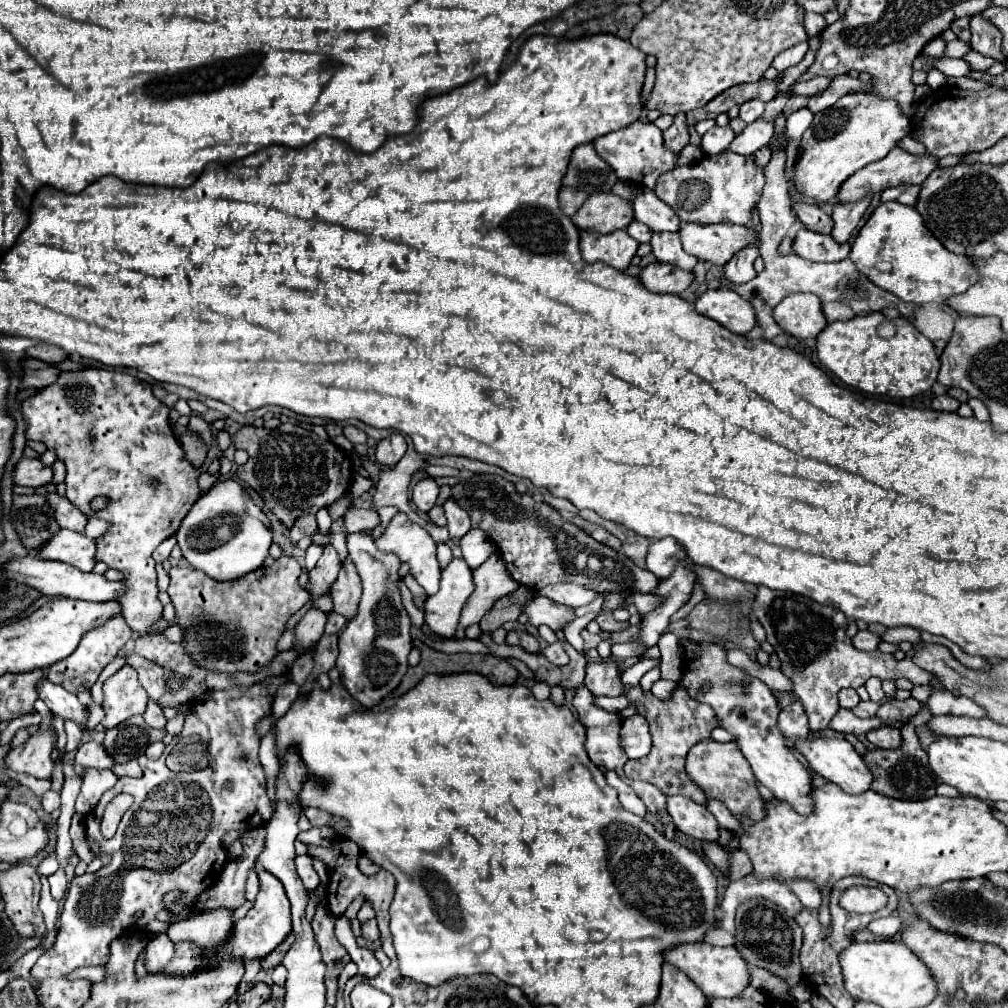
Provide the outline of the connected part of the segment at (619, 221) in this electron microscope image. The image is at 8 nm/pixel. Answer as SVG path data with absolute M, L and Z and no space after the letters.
M613 193L589 195L581 209L571 217L579 229L591 229L593 233L611 233L615 229L623 229L631 223L631 219L631 203Z

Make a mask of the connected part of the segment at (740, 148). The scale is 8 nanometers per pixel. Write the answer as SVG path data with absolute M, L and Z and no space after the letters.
M773 121L749 123L739 135L735 135L729 149L735 153L743 153L743 155L755 153L757 149L761 149L763 145L769 143L771 133L773 133Z

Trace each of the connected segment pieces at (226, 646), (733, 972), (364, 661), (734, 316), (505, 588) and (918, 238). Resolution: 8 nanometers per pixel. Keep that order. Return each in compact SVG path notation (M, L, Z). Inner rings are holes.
M281 555L281 559L277 559L275 565L271 567L261 567L233 581L215 581L203 571L193 569L193 567L173 567L169 571L171 583L167 591L175 607L177 625L183 631L183 641L179 645L183 647L191 663L207 671L217 671L217 673L241 673L243 671L249 675L255 675L263 667L267 667L279 653L277 641L283 635L289 617L295 611L299 611L311 597L297 583L299 573L301 573L299 563L287 555Z
M705 941L681 943L663 949L663 959L681 969L707 997L735 997L749 983L747 963L741 959L735 947L715 947Z
M365 531L347 535L347 549L349 557L355 559L359 577L363 581L363 597L359 601L357 615L339 633L337 669L351 697L355 697L363 707L373 707L401 683L409 669L407 657L411 651L411 617L401 601L401 559L395 553L381 551L375 537Z
M727 287L707 289L703 295L695 299L695 309L697 313L715 319L719 325L739 335L745 335L757 323L755 311L749 305L749 301L745 301Z
M493 551L489 555L489 559L485 563L481 563L475 571L473 571L473 579L475 579L475 591L469 597L467 605L463 607L461 613L461 631L457 633L457 637L465 637L463 629L471 623L479 623L481 617L493 607L493 603L507 595L513 593L519 585L511 579L511 575L507 573L505 561L503 557Z
M895 201L881 203L873 211L873 215L861 227L851 247L849 259L877 287L917 305L929 301L945 303L947 297L967 291L977 281L977 273L965 255L949 253L925 227L915 207L907 207Z

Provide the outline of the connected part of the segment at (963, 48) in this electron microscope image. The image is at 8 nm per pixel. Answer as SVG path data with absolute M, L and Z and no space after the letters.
M955 39L946 44L945 53L943 54L944 57L953 57L953 58L962 58L966 55L970 50L970 46L968 44L963 44L960 40Z

